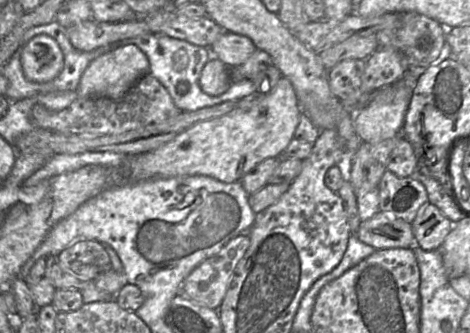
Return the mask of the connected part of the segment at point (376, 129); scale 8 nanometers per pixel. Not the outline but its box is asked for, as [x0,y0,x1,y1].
[354,83,414,143]

